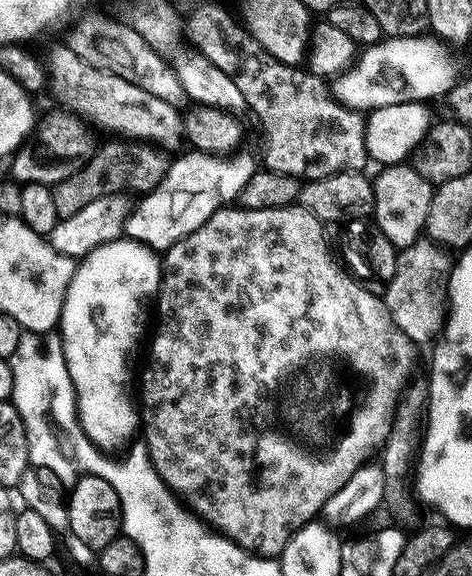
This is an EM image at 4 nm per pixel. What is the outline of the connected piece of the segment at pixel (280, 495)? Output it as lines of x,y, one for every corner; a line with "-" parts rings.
300,204
284,206
283,208
263,208
262,210
226,208
212,214
202,226
195,228
195,232
191,232
180,242
176,242
170,250
164,251
163,254
161,286
155,295
155,303
157,302
157,335
154,336
153,347
149,350
149,354
153,359
146,364
145,371
141,374
139,426
143,434
145,430
145,435
143,435
145,449
149,451
149,458
153,461
153,466
159,472
162,480
198,518
204,520
212,529
224,534
234,544
242,546
251,554
262,556
280,555
281,549
284,548
289,537
301,526
306,526
307,523
314,521
324,511
327,500
331,500
331,496
335,496
335,492
339,492
339,488
343,488
343,484
347,484
347,480
351,480
353,473
361,465
364,465
365,459
369,456
367,454
373,449
376,451
382,445
392,428
393,411
407,380
405,379
405,373
408,372
413,362
414,343
410,342
403,332
399,332
393,322
390,321
389,314
386,313
382,299
378,295
367,292
360,281
357,283
351,275
344,274
337,267
336,260
329,255
329,246
324,242
321,230
323,230
322,222
311,212
304,210

